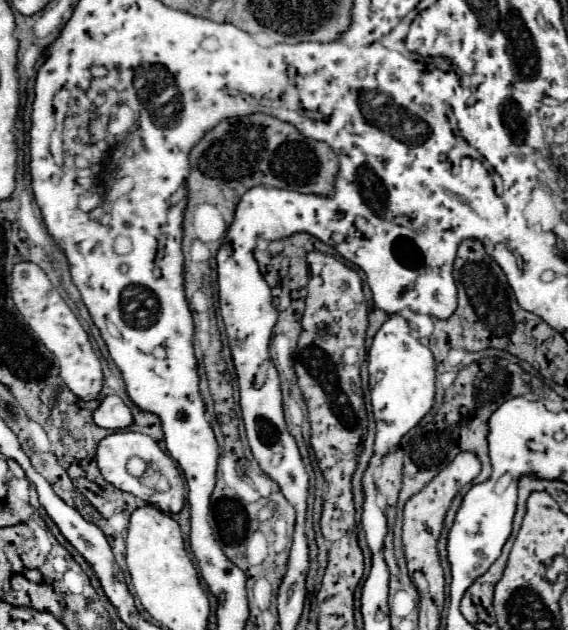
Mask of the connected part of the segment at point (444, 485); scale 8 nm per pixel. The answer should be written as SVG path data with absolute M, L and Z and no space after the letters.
M460 453L450 465L446 465L422 491L412 495L406 505L404 505L404 525L402 525L402 545L404 545L404 555L408 561L408 573L422 597L428 597L434 601L438 611L444 605L444 573L442 565L438 559L438 549L436 541L442 531L444 515L466 483L470 483L476 475L480 473L480 461L474 457L474 453Z

